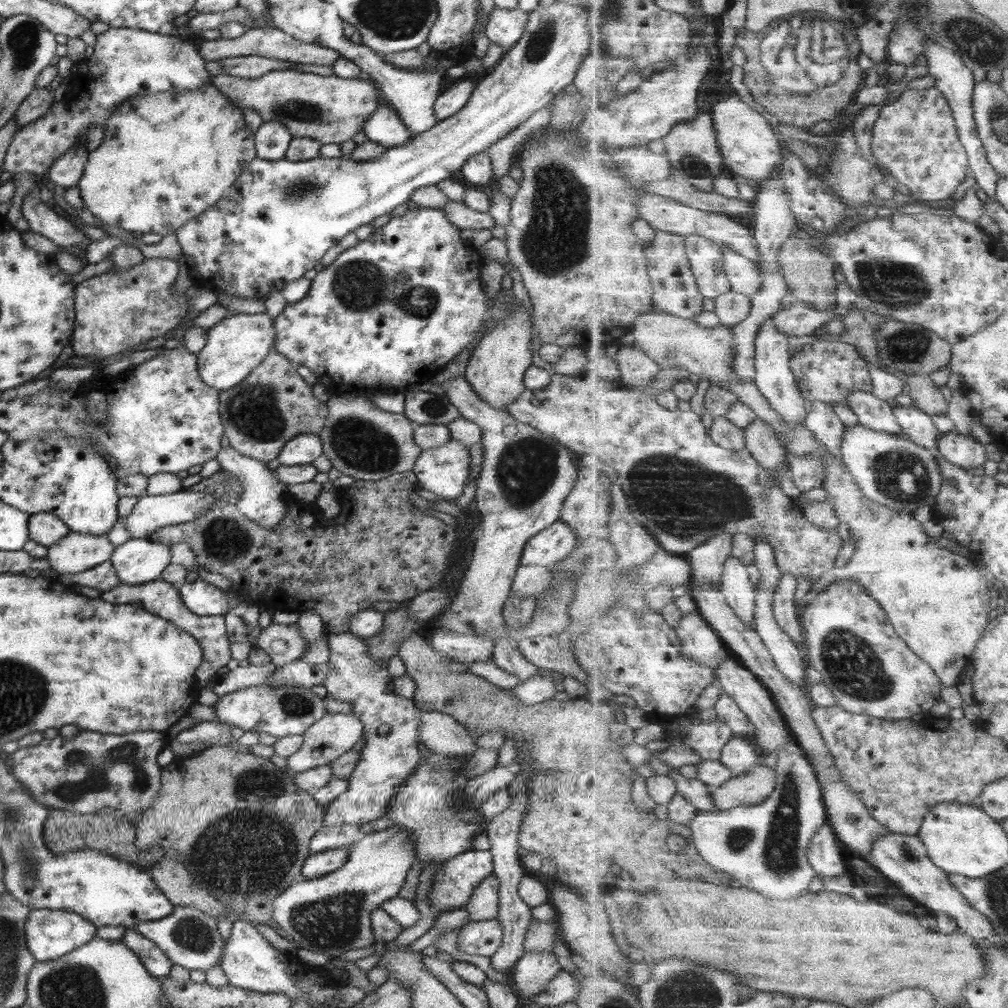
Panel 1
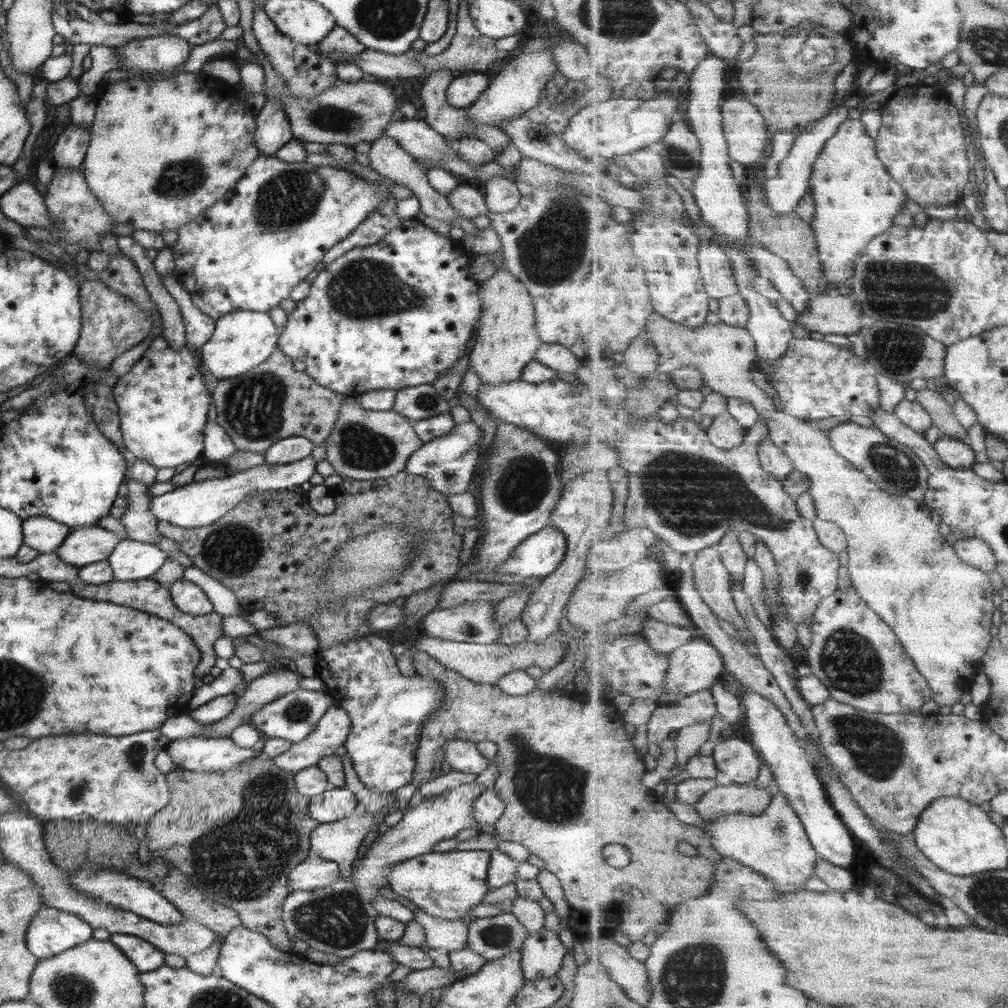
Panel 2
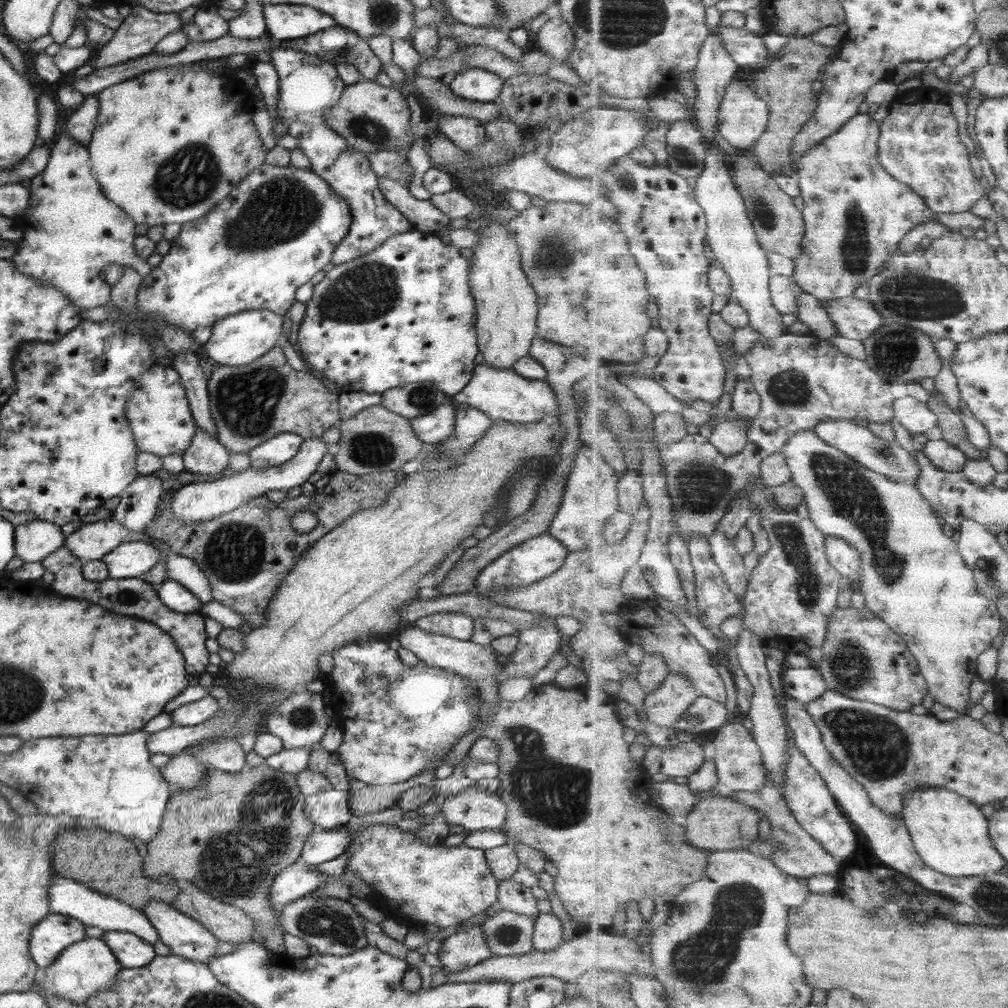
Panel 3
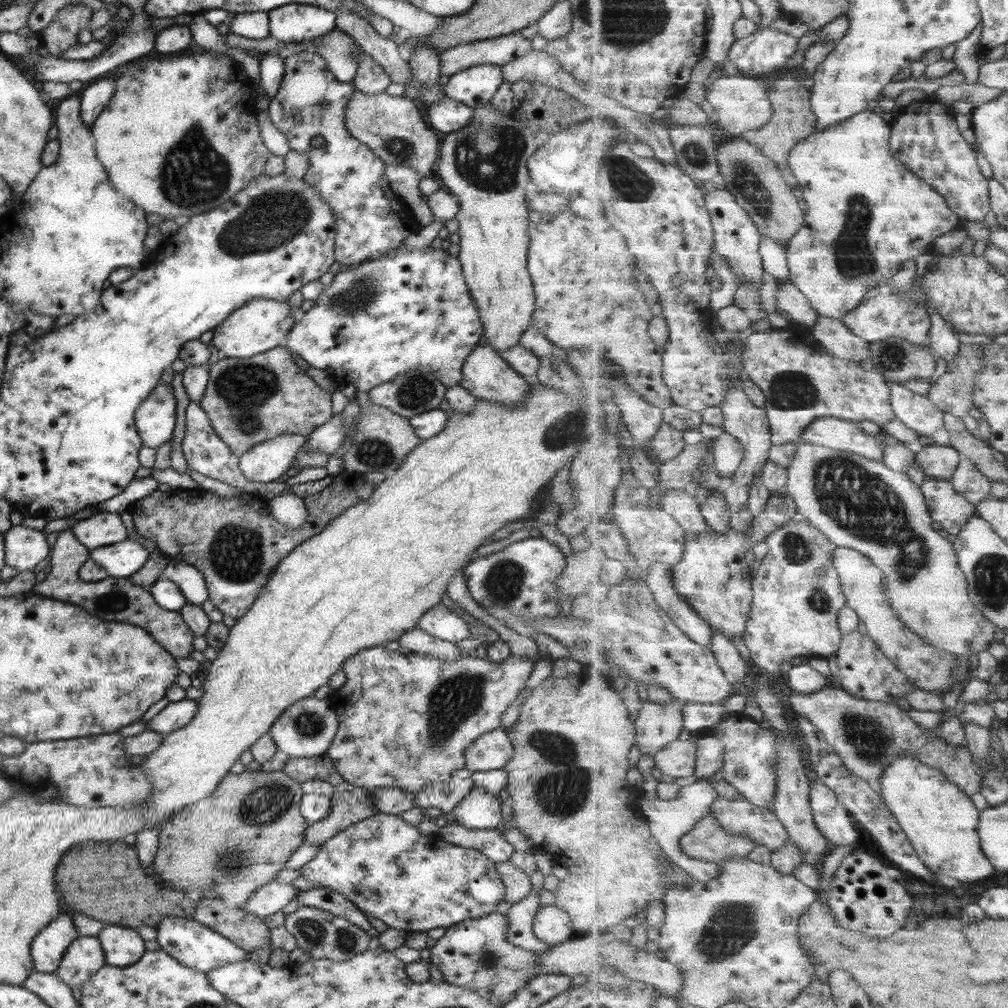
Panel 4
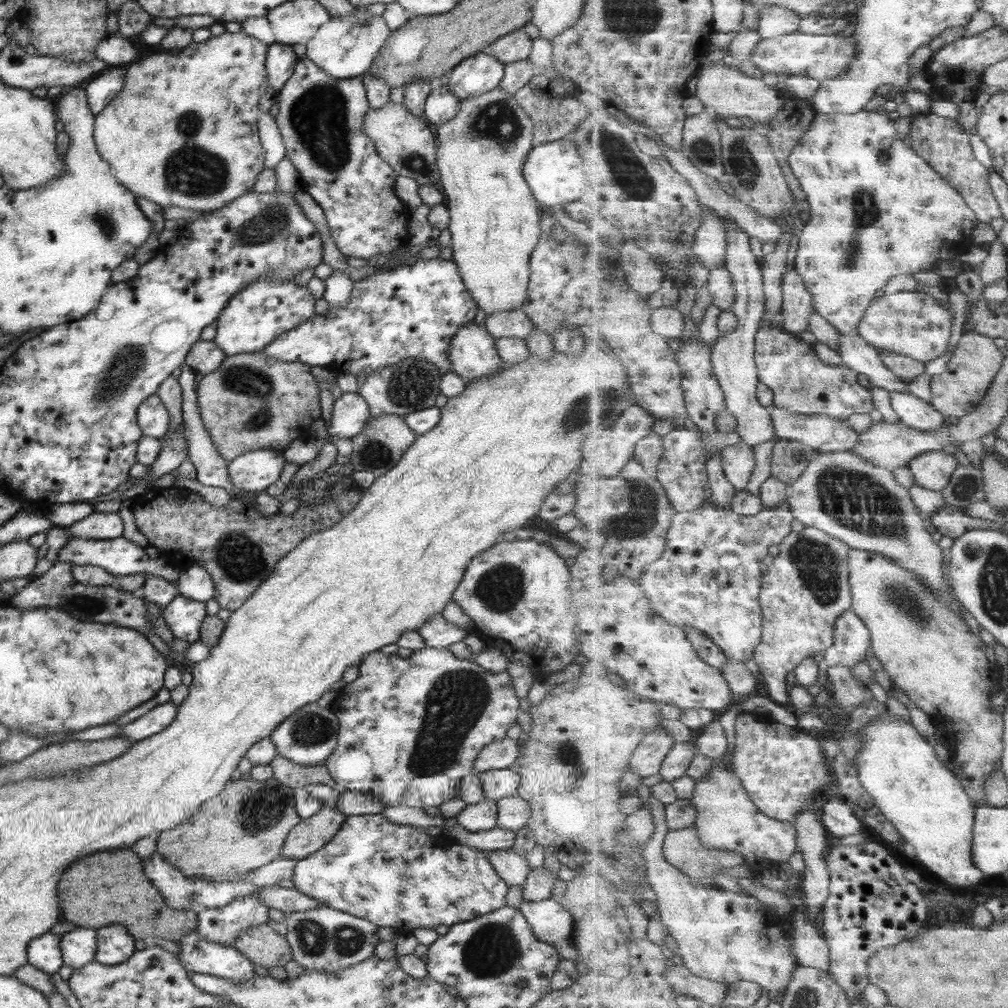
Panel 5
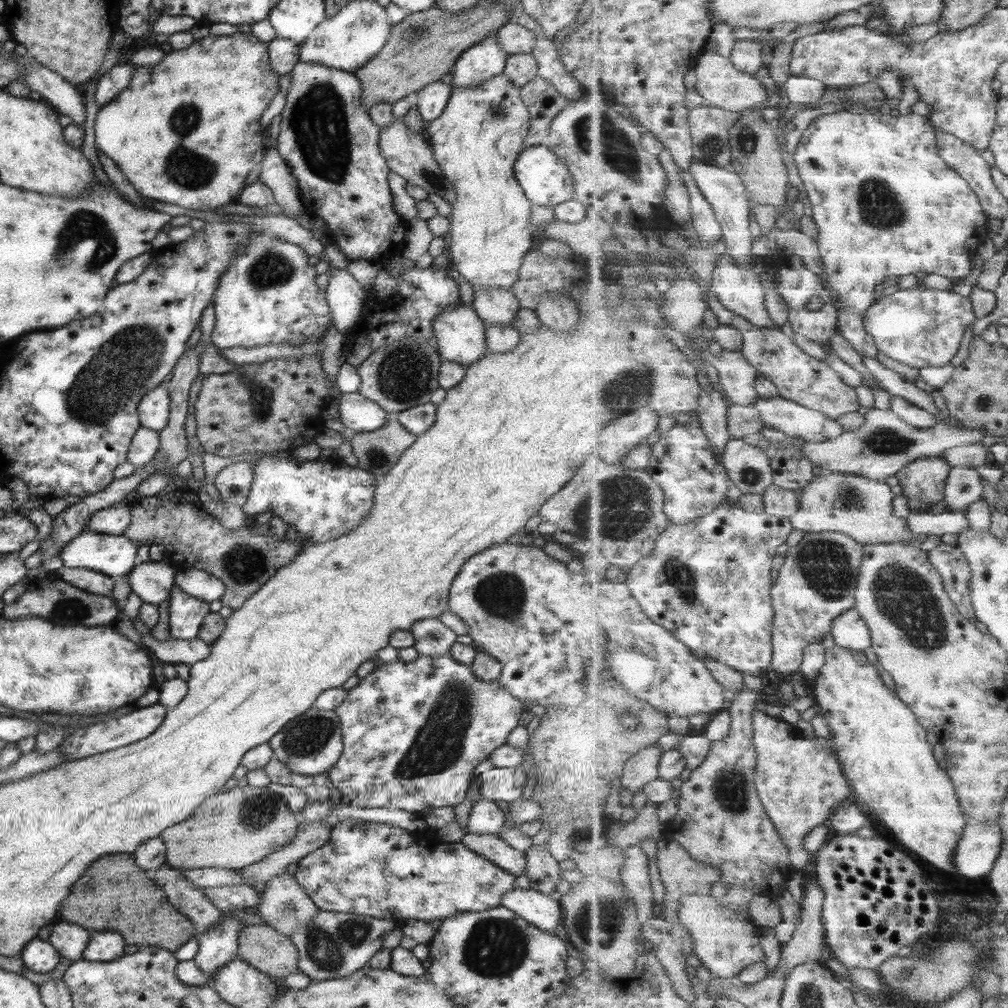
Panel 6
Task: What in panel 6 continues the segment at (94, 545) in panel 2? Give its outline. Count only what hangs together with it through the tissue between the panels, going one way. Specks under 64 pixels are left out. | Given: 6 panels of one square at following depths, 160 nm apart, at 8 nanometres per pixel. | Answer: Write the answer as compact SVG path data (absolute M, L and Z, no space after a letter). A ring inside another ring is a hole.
M115 503L104 509L96 510L96 513L89 517L86 530L119 536L128 527L130 520L130 506Z

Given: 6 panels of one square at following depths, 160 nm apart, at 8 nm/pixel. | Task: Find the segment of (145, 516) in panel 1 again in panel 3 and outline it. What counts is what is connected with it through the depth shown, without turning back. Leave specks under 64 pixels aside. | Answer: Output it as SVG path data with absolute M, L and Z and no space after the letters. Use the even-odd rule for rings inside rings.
M321 437L306 438L301 441L297 454L279 466L272 466L265 470L243 469L231 477L218 476L210 482L191 482L181 485L171 493L170 509L182 521L193 522L215 518L218 514L229 512L241 503L247 502L256 496L265 495L267 490L289 490L305 482L317 468L319 460L332 450L321 441Z

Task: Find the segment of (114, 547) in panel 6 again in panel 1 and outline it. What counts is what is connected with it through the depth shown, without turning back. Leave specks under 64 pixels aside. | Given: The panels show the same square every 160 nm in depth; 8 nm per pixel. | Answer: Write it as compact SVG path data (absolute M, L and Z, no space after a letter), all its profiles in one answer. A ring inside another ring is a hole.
M131 538L113 549L109 561L121 583L143 584L157 579L170 563L170 549L149 538Z

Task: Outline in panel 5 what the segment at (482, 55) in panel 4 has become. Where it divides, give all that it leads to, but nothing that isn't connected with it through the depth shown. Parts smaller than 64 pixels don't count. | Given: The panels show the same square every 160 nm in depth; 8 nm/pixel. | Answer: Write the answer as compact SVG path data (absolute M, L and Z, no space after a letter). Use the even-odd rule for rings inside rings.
M523 27L509 32L492 42L485 50L493 55L501 64L509 64L520 60L526 60L531 50L532 39L523 31Z

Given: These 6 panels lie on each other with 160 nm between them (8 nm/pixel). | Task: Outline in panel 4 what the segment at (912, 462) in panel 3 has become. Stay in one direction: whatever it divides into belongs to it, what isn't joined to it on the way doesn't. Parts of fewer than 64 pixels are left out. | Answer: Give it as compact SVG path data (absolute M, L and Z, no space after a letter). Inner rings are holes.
M821 417L812 422L804 430L798 442L847 450L875 462L882 462L885 453L876 435L871 436L863 432L859 423L835 417Z

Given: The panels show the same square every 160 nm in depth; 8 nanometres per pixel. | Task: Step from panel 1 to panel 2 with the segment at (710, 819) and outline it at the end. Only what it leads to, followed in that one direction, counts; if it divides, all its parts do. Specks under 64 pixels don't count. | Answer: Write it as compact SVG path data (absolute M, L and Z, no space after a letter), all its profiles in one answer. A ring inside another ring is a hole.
M781 790L773 796L769 809L765 809L765 812L757 817L733 814L710 822L704 820L695 805L683 804L677 799L673 800L669 808L679 820L703 829L723 857L737 859L737 862L750 866L777 884L804 886L809 878L816 875L816 862L820 856L809 840L797 811L791 807L787 795Z

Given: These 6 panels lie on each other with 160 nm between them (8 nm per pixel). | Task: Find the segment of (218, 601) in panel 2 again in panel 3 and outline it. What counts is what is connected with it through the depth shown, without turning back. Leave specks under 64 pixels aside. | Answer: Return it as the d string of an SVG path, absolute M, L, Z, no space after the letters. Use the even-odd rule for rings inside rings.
M172 551L159 553L160 559L165 563L167 579L178 582L185 590L195 594L200 604L205 604L212 599L207 577L194 562L189 558L181 558Z

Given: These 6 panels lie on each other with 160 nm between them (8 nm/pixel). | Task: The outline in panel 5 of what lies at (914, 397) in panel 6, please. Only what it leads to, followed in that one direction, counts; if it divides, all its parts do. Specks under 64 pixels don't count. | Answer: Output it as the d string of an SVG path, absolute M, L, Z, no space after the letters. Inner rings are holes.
M840 334L840 347L837 353L841 356L843 364L865 374L871 386L884 388L890 393L909 393L907 384L885 366L878 350L860 334Z

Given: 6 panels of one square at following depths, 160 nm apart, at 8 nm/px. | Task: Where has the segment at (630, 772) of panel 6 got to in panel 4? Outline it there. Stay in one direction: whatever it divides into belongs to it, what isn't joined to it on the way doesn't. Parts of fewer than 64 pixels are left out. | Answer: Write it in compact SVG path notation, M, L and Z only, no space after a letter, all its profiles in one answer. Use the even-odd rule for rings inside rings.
M671 698L669 705L659 705L649 700L634 700L637 708L637 752L653 758L670 742L677 741L684 730L683 707L685 703Z

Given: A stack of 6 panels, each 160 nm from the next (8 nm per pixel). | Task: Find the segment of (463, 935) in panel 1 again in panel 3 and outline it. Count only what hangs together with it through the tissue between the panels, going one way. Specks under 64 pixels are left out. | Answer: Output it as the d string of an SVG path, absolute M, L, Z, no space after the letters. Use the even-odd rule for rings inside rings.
M499 910L481 924L483 940L495 956L517 956L532 951L534 918Z

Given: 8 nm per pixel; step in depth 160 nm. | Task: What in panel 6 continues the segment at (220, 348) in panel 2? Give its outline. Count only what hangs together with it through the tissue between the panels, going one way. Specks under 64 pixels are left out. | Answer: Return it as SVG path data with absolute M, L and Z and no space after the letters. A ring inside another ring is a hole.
M266 232L249 234L245 250L239 251L226 264L217 279L212 296L215 323L208 341L217 349L236 349L283 343L298 346L304 340L321 338L332 323L331 314L324 290L315 282L314 266L307 264L307 258L308 255L295 244L277 240Z

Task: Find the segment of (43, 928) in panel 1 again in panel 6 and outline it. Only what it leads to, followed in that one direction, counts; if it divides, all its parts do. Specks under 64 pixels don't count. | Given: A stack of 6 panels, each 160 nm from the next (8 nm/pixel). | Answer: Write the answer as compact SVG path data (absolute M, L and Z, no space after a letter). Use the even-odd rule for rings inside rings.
M38 937L24 944L19 957L26 968L37 974L51 972L55 964L59 962L59 954L53 946Z

